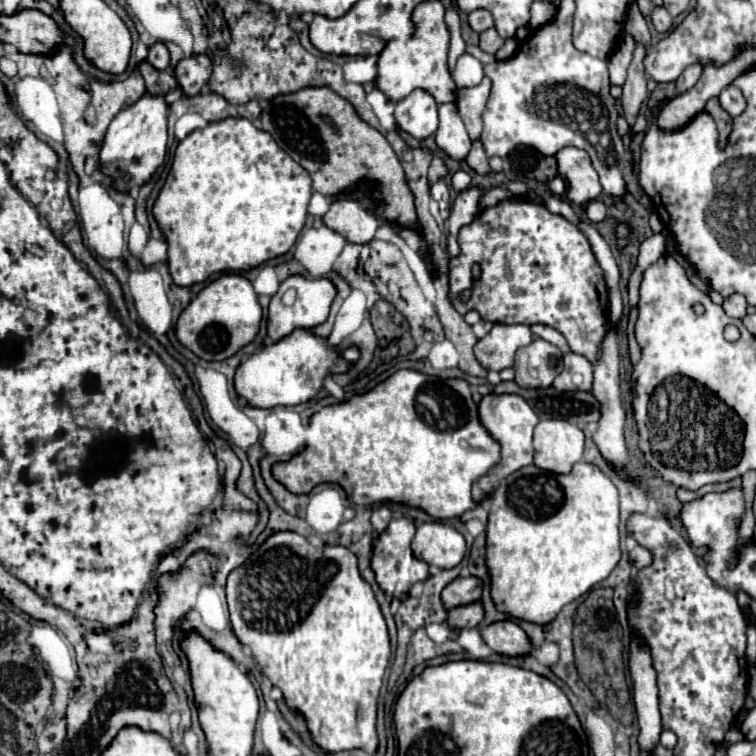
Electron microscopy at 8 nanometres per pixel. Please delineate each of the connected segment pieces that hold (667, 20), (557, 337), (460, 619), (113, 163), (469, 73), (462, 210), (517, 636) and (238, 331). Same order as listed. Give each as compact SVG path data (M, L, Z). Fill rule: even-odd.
M655 7L651 15L653 15L653 27L655 27L659 33L667 33L667 31L671 31L673 17L671 17L663 7Z
M533 325L533 327L531 327L531 331L533 331L537 337L541 337L541 339L549 341L551 345L559 347L562 354L567 354L570 352L570 347L565 337L563 337L559 331L553 329L553 327L547 327L547 325Z
M481 601L449 609L449 623L455 623L455 627L459 629L473 629L483 621L483 617L485 617L485 609Z
M149 93L115 115L101 147L101 167L103 173L115 179L117 191L129 193L131 189L135 189L135 185L139 187L147 183L151 175L157 171L157 167L165 161L167 117L169 117L169 105L165 101L165 95L149 95Z
M463 53L457 59L453 75L455 75L457 87L473 87L473 85L479 85L481 79L483 79L483 65L473 55Z
M469 187L457 195L457 199L451 205L451 215L447 219L449 227L449 255L457 257L461 253L459 243L457 243L457 233L463 225L471 223L475 215L479 213L479 199L483 195L481 187Z
M499 621L481 631L483 641L501 655L507 657L523 657L531 655L535 649L527 633L515 621Z
M235 273L221 275L185 307L177 321L177 339L205 361L225 361L257 337L261 319L263 311L251 281Z

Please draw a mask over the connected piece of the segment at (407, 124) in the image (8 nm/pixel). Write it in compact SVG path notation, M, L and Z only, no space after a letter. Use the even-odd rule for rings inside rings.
M415 89L405 99L397 101L395 119L403 131L423 141L431 137L439 123L439 103L425 89Z

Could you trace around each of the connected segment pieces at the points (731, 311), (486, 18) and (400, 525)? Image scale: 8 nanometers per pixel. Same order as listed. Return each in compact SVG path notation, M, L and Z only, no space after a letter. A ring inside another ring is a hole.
M731 295L723 301L723 309L727 311L729 317L737 317L737 319L743 319L747 315L747 301L743 295Z
M477 9L477 11L471 11L469 13L469 25L473 31L477 33L483 33L485 29L493 27L493 17L489 11L483 11L483 9Z
M409 517L391 519L389 527L381 533L376 541L371 558L371 568L377 575L379 587L393 597L401 597L409 591L409 587L417 581L425 581L429 575L429 565L421 559L417 559L411 551L411 541L415 537L415 523Z

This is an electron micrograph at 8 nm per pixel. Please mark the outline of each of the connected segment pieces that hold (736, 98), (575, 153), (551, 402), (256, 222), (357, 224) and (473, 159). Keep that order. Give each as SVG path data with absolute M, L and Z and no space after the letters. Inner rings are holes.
M727 85L721 95L719 95L719 101L721 101L721 107L731 115L731 117L737 117L745 111L747 107L747 101L743 97L743 93L735 87L735 85Z
M565 147L555 155L559 163L559 175L567 185L567 197L573 203L589 203L601 195L599 175L593 169L593 163L587 151L577 147Z
M501 381L493 389L495 393L517 393L531 403L541 419L563 419L575 425L591 425L601 419L599 401L595 401L591 391L557 391L547 389L521 389L515 381Z
M241 117L213 121L187 135L177 151L165 185L153 205L153 215L169 245L169 271L177 285L189 287L215 273L249 271L273 257L285 255L307 219L311 177L263 129Z
M337 199L323 215L323 223L351 243L369 243L379 227L377 215L357 199Z
M479 139L473 141L473 147L471 147L471 151L469 151L469 155L467 155L465 161L467 161L469 167L473 167L473 169L475 169L477 173L481 173L481 175L487 175L487 173L491 171L489 159L487 159L487 155L485 155L483 145L481 145Z

